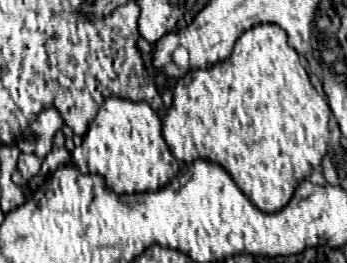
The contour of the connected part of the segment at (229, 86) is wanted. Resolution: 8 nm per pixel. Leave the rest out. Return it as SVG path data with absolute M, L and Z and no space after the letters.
M254 25L234 45L232 55L208 71L204 83L204 71L194 73L194 91L186 81L178 83L174 89L172 107L162 119L162 133L178 161L192 163L194 159L206 159L222 165L242 193L262 211L276 213L292 197L296 185L308 179L312 169L320 169L322 157L328 149L328 123L331 109L326 98L320 97L306 69L302 67L298 53L288 45L286 33L278 25Z

